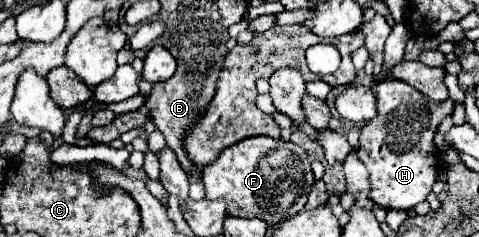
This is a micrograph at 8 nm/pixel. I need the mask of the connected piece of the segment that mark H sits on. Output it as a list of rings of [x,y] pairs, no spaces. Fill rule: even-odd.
[[[387,77],[377,83],[377,117],[363,125],[359,159],[371,175],[371,199],[379,207],[405,209],[425,201],[437,181],[441,153],[435,147],[433,135],[439,123],[453,113],[453,101],[433,101],[405,81]]]

